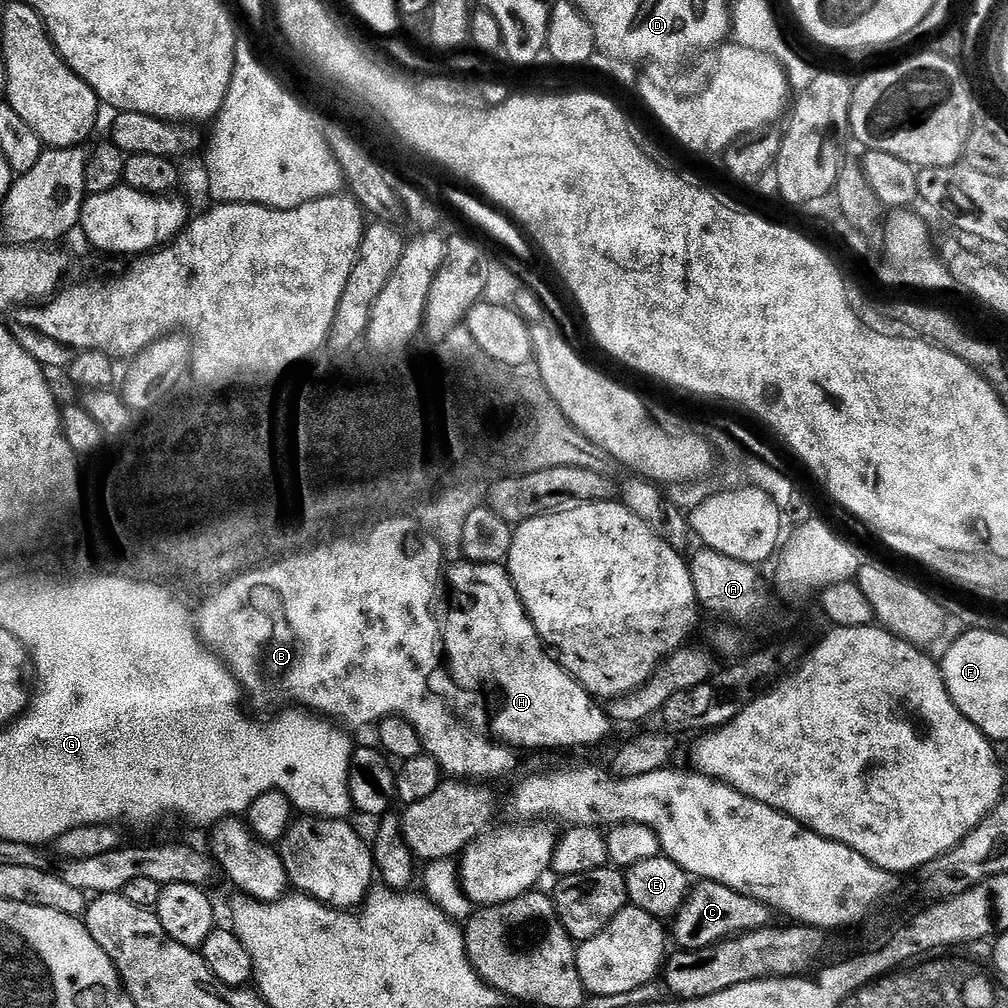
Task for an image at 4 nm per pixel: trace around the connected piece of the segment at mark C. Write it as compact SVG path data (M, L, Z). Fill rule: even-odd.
M700 880L689 891L688 899L681 905L671 921L670 936L676 939L675 947L680 950L696 952L729 936L739 936L743 932L757 932L769 927L770 909L757 900L742 896L726 886L716 884L713 880Z

